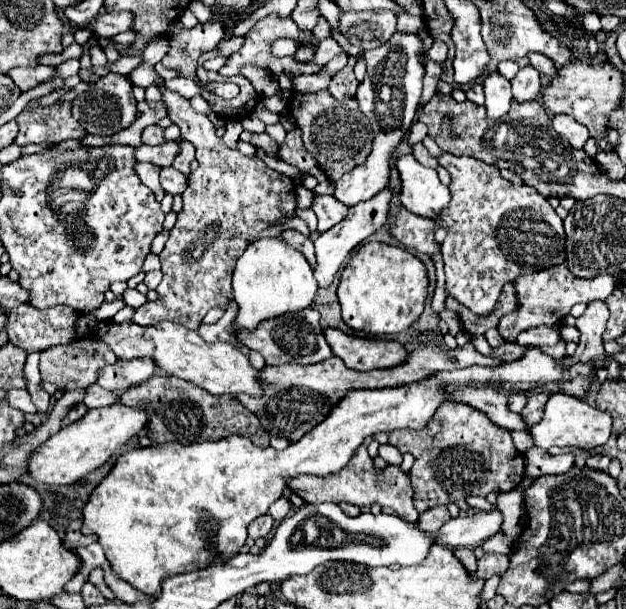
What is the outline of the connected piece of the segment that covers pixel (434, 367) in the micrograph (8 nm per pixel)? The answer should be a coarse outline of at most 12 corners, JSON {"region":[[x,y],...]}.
{"region":[[475,347],[415,349],[405,363],[349,369],[267,365],[261,399],[237,397],[295,443],[353,389],[399,387],[437,371],[501,365]]}

